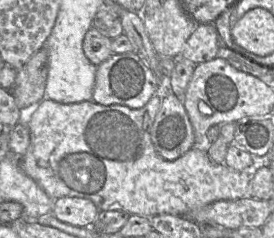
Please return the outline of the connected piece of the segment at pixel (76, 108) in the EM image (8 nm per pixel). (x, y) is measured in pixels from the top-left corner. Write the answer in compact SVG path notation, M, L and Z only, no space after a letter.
M154 95L150 100L139 109L132 109L124 105L101 105L93 100L82 101L79 103L62 104L49 99L43 99L38 103L35 111L27 123L30 131L30 145L25 154L20 158L20 165L31 179L33 179L53 200L61 197L80 197L91 200L100 211L107 211L110 209L120 209L130 215L140 215L151 219L155 215L172 214L181 217L187 217L192 211L199 209L210 203L221 200L238 200L245 198L248 185L251 181L249 175L244 171L235 171L224 163L213 162L206 151L192 148L176 160L165 160L160 157L152 144L149 128L151 127L157 112L162 103L162 98Z

